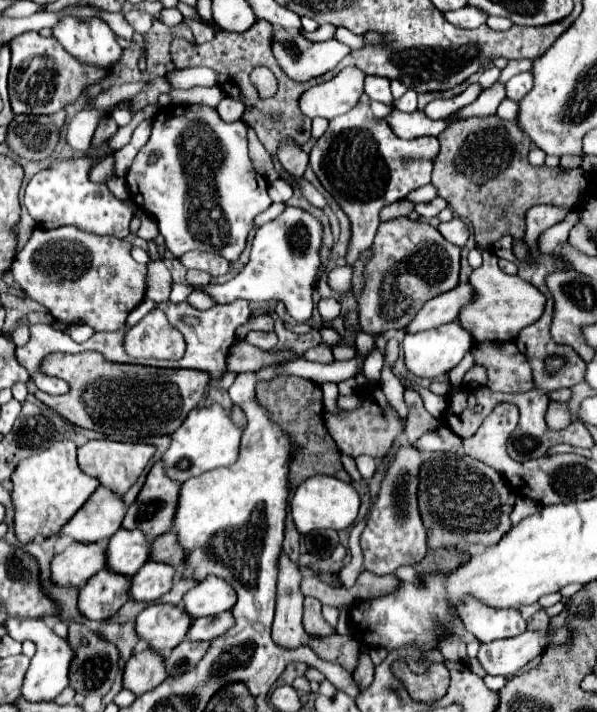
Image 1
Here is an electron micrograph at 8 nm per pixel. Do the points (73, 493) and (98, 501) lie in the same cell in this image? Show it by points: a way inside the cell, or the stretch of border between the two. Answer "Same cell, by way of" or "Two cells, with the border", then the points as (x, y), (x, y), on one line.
Two cells, with the border (60, 534), (61, 528), (66, 524), (66, 521), (69, 521), (70, 517), (73, 517), (73, 514), (85, 504), (87, 498), (98, 488), (98, 485)

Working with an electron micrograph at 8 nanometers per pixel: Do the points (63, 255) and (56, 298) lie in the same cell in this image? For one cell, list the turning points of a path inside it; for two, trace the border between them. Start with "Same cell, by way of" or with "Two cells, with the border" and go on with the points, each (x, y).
Same cell, by way of (58, 276)

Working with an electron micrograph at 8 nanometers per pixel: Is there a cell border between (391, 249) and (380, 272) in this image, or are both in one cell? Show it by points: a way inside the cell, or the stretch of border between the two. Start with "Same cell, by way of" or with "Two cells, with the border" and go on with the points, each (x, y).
Same cell, by way of (382, 259)

